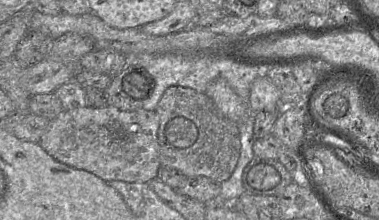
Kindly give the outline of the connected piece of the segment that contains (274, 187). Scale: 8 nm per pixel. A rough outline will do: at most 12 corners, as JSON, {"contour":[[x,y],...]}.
{"contour":[[254,157],[246,193],[279,195],[292,177],[277,159]]}

